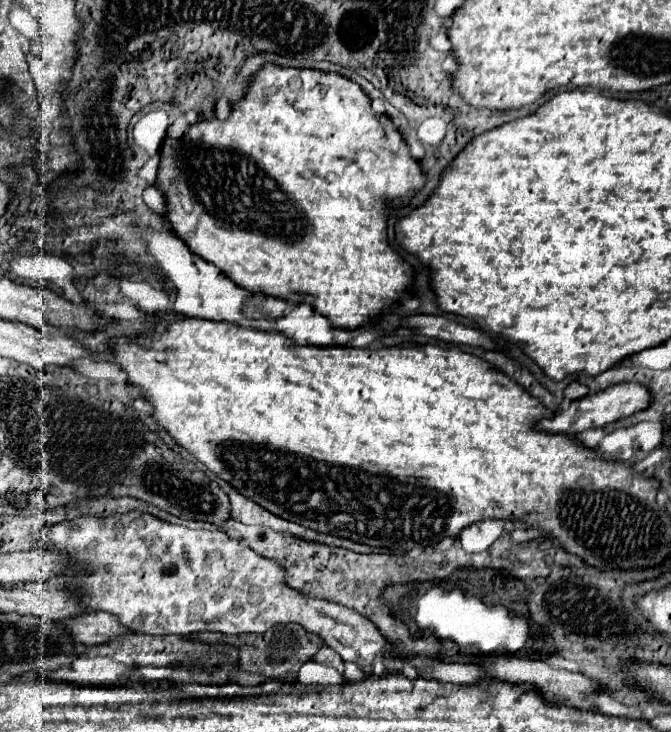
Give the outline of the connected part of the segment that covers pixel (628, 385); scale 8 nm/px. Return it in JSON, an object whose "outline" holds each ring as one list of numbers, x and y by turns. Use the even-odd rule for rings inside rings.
{"outline":[[622,382,622,384,614,384,602,392,596,392,596,394,588,394,580,400,574,400,570,404,570,408,566,410,560,410,552,420,540,420,540,428,546,430,546,432,570,432,570,434,576,434,576,432,582,432,582,430,590,430,590,428,602,428,606,424,612,424,612,422,618,422,622,418,628,418,640,410,646,410,650,404,652,404,652,392,638,384,638,382]]}

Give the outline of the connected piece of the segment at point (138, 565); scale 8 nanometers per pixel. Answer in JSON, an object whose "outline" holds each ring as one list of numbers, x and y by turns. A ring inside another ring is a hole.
{"outline":[[128,512,128,514,114,514,114,516,108,516,108,518,94,518,94,516,82,516,82,518,76,518,72,522,62,522,62,524,56,524,48,530,48,536,54,544,54,550,56,552,66,552,72,556,72,560,76,564,88,564,88,568,92,568,92,574,86,574,86,576,70,576,66,578,68,584,76,586,82,590,82,604,88,608,94,608,94,610,104,610,104,612,110,612,114,616,118,616,118,620,130,628,132,632,144,632,144,634,152,634,152,636,162,636,162,634,194,634,194,632,204,632,204,630,210,630,210,632,222,632,222,634,246,634,246,632,256,632,256,634,262,634,266,632,268,628,272,628,274,624,280,624,280,622,298,622,302,624,308,632,314,632,318,634,330,648,334,648,344,662,354,662,358,664,360,668,368,668,372,666,374,658,378,654,382,656,396,656,396,658,406,658,408,654,406,652,400,652,400,650,394,650,386,638,378,632,378,628,364,616,360,616,356,610,350,610,350,608,344,608,340,604,334,604,334,602,328,602,328,600,308,600,304,598,300,592,288,588,284,584,284,572,282,568,278,568,278,564,274,560,266,560,262,558,260,554,256,554,254,550,250,550,248,546,242,546,236,538,230,538,226,532,222,530,192,530,192,528,184,528,184,526,176,526,176,524,168,524,168,522,162,522,146,512]]}

